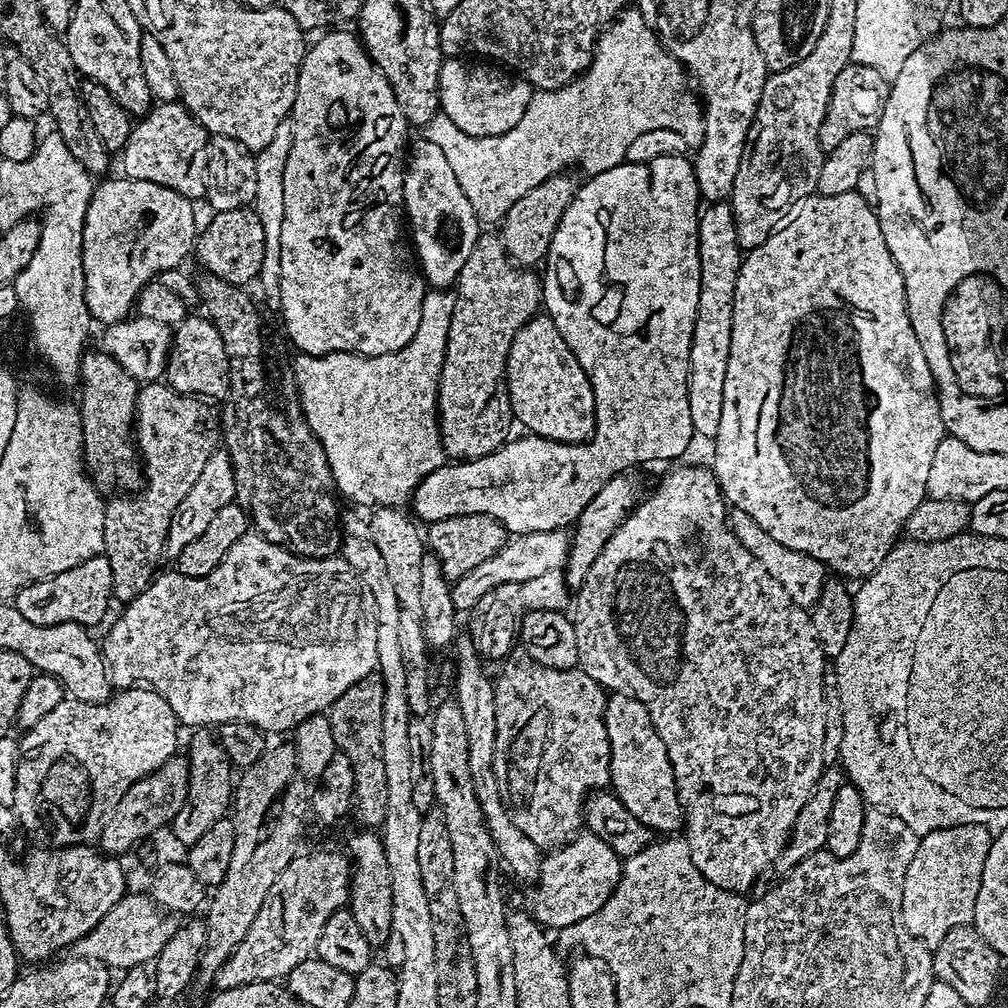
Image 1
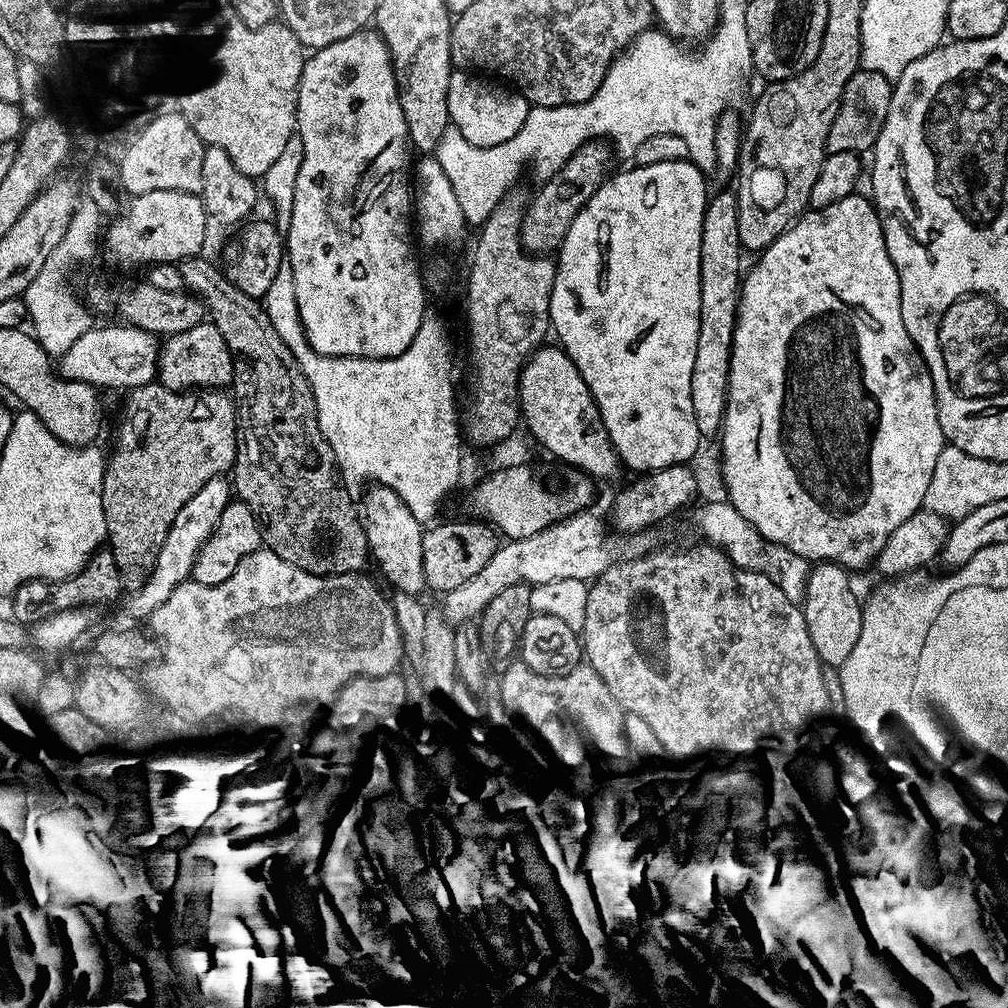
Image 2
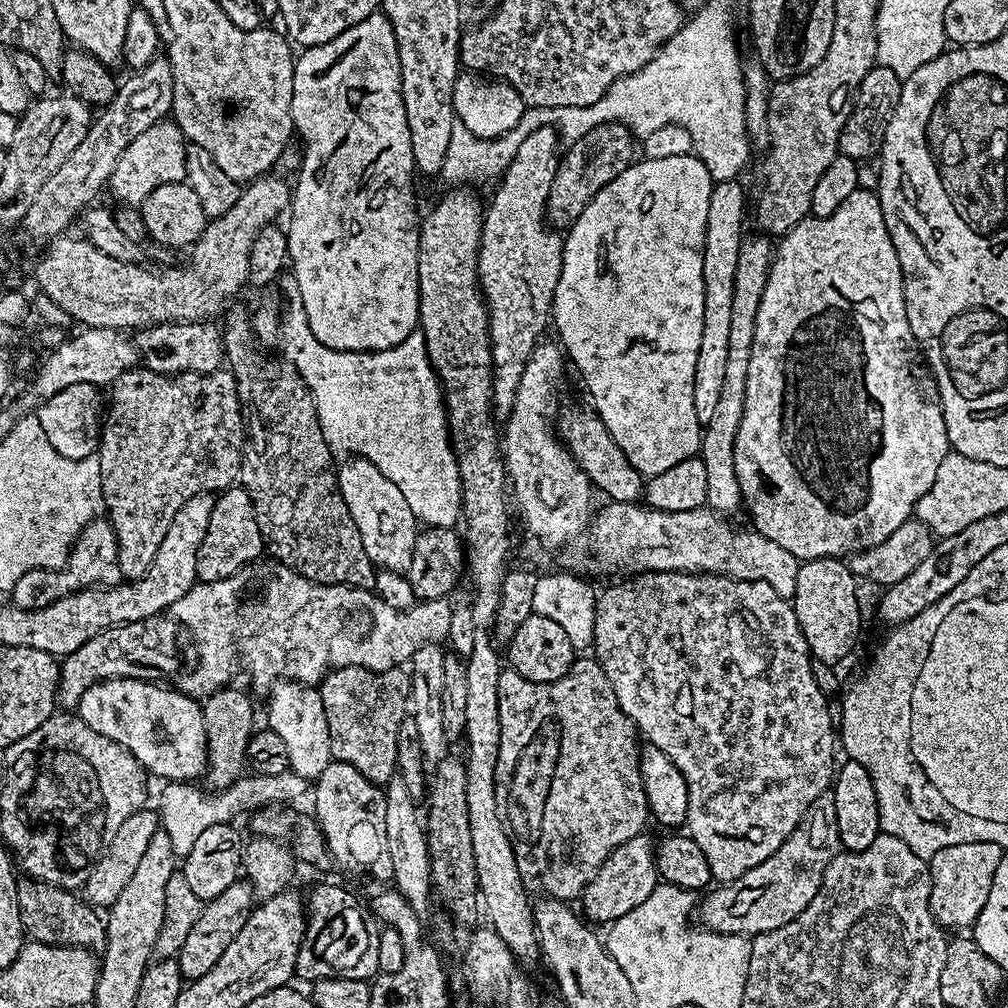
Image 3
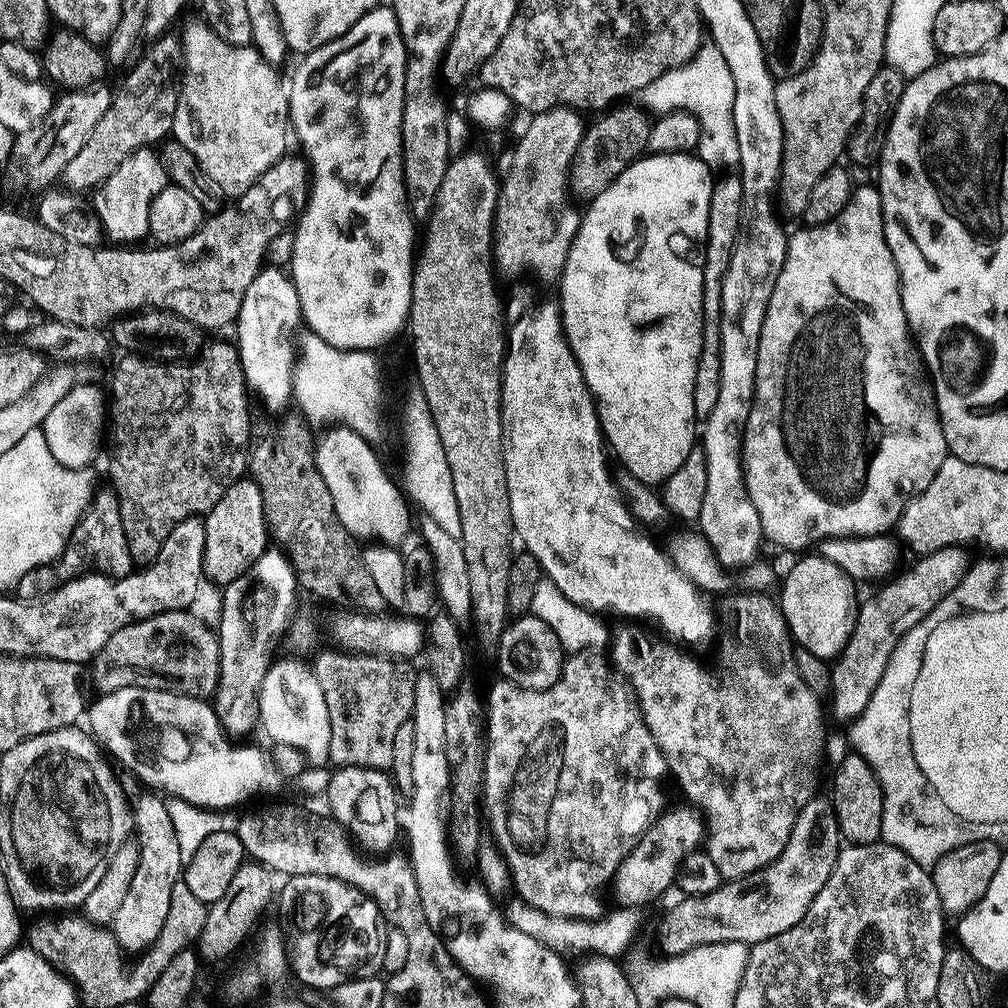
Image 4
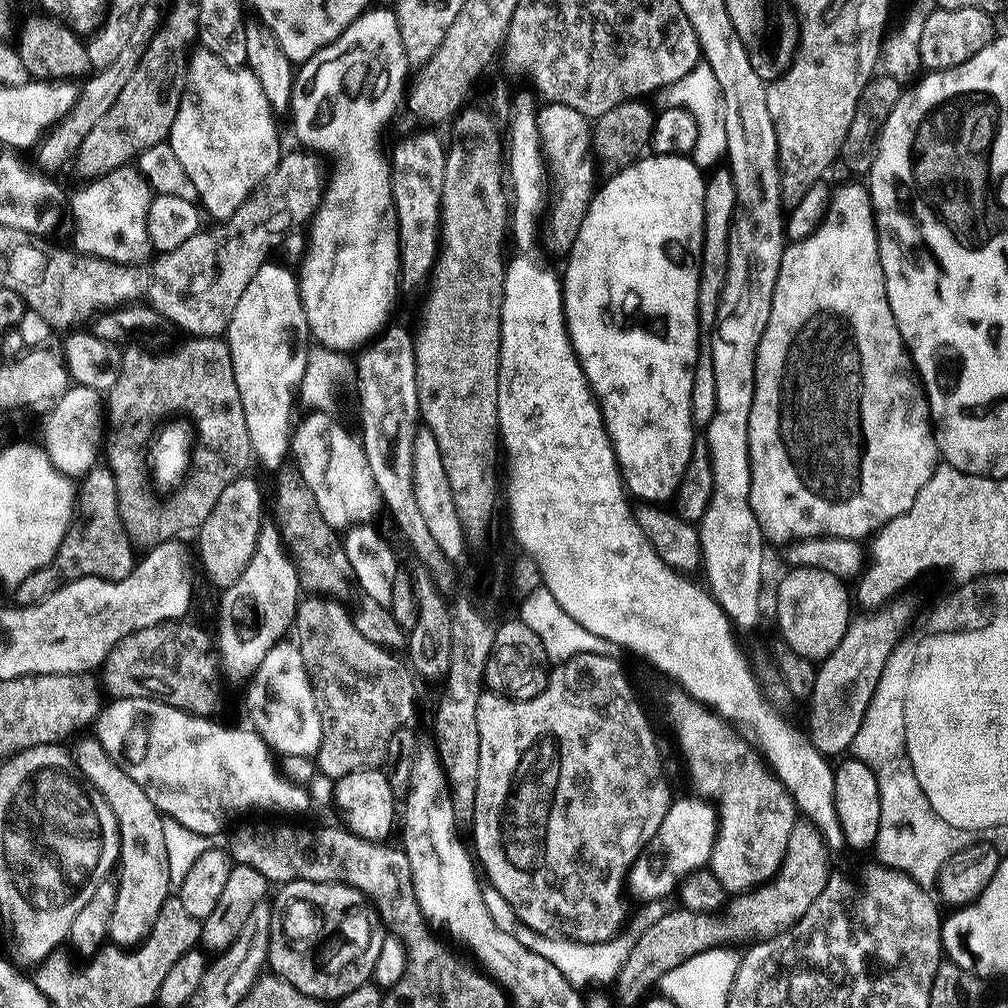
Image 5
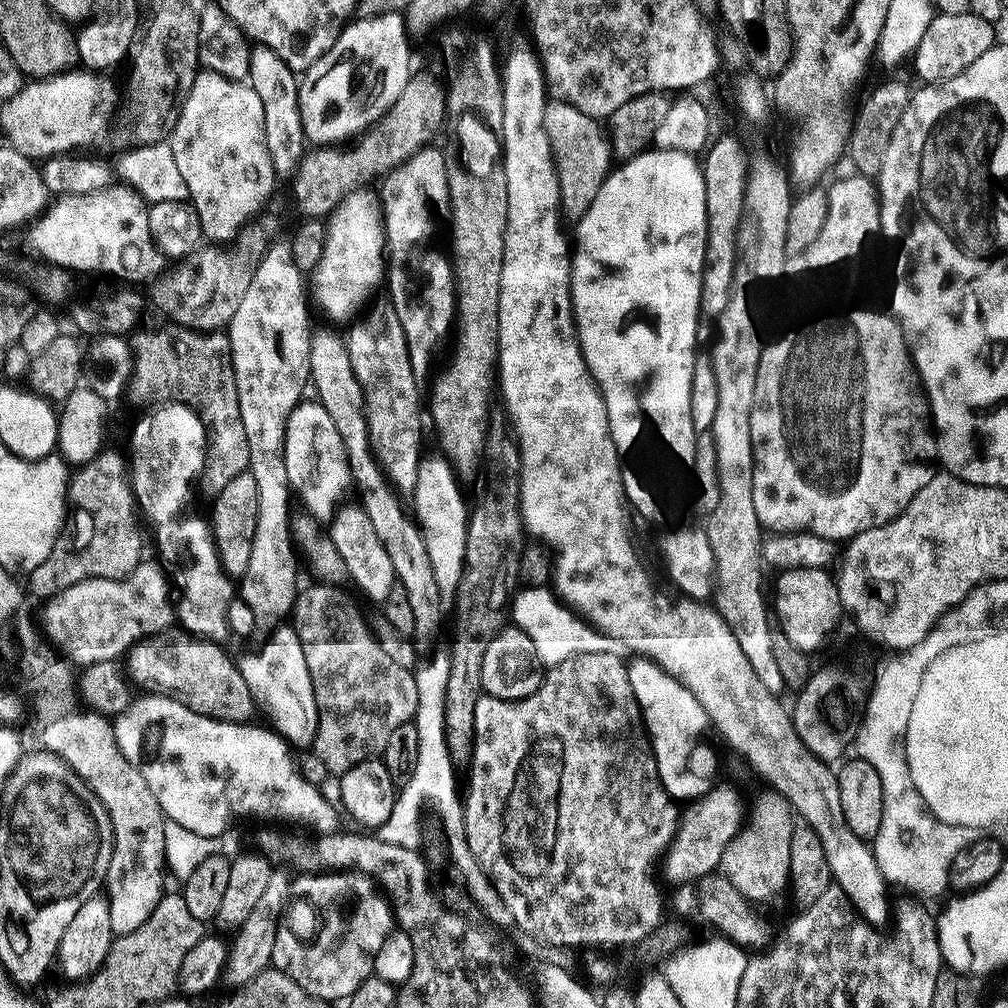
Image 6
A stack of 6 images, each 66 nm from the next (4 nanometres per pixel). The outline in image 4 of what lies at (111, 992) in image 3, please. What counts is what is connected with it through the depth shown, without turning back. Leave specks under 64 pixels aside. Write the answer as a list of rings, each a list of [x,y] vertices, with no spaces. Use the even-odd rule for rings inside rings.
[[[150,795],[154,796],[144,796],[134,806],[134,830],[137,835],[140,834],[140,857],[126,898],[110,923],[110,931],[116,935],[116,941],[125,953],[147,952],[148,947],[158,938],[158,934],[162,934],[162,922],[166,922],[166,914],[170,910],[170,894],[174,894],[174,886],[182,876],[182,847],[171,822],[168,805],[164,800],[159,800],[159,795]]]

